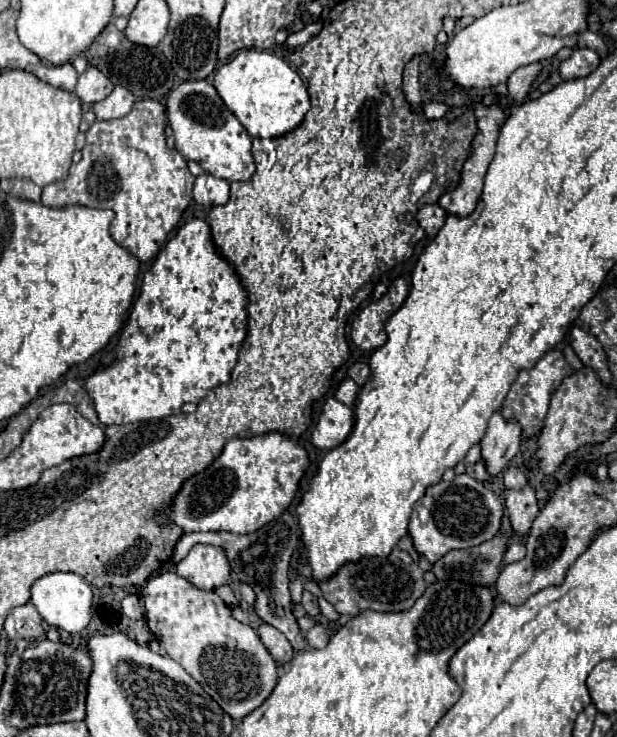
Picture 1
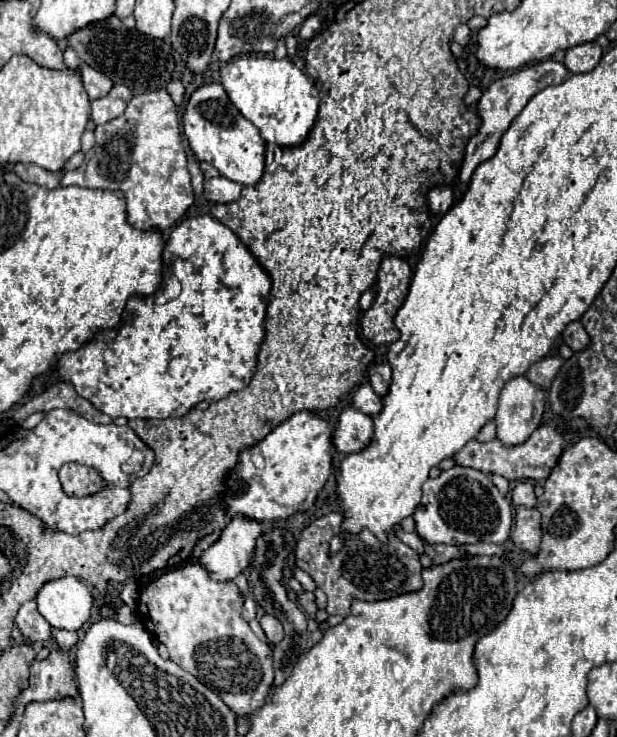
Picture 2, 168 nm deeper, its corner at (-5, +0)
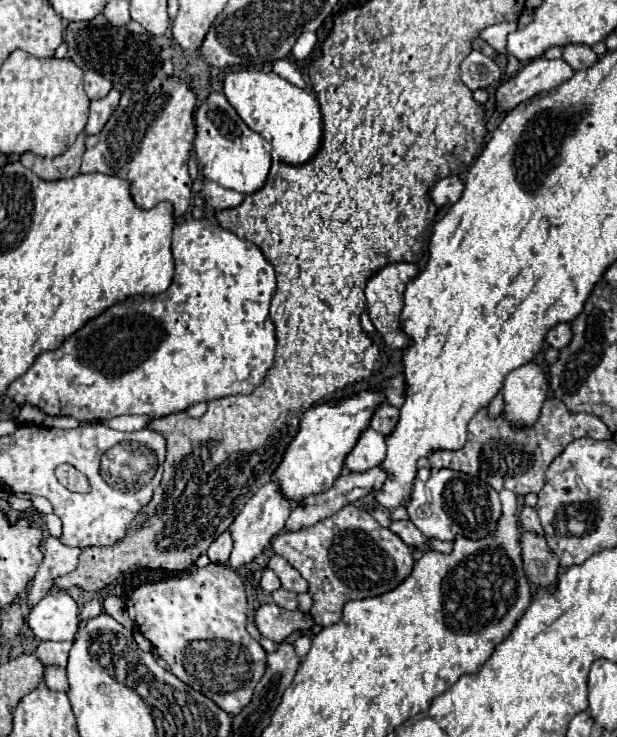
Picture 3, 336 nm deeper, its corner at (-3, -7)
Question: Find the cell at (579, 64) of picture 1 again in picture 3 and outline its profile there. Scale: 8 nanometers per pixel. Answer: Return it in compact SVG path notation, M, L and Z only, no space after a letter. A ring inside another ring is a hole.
M564 45L562 47L562 59L574 69L588 69L598 61L598 55L588 45Z

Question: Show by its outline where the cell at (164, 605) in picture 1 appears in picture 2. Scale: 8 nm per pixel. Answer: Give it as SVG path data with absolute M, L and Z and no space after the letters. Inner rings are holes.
M192 562L180 568L172 568L158 580L150 582L138 596L138 614L146 630L156 634L156 638L168 648L172 662L216 692L236 716L252 716L262 708L262 704L266 704L274 682L274 668L272 646L262 642L250 630L248 622L242 618L242 602L244 598L238 594L234 582L214 582L200 564Z

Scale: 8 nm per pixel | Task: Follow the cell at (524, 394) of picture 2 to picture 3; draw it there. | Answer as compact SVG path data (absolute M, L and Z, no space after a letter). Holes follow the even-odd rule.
M536 363L514 369L504 381L504 419L514 427L532 425L548 397L546 373Z

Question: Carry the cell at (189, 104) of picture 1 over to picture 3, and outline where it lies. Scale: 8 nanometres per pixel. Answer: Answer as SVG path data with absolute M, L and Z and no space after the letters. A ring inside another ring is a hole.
M212 93L198 109L196 109L196 141L194 153L200 167L200 173L218 183L220 187L238 191L242 195L256 193L270 171L270 143L254 133L234 111L228 99L222 93Z

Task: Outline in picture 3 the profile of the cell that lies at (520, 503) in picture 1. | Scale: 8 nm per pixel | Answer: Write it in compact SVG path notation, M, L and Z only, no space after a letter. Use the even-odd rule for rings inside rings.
M526 531L522 535L522 557L530 583L538 587L552 587L556 583L558 559L552 555L544 537Z

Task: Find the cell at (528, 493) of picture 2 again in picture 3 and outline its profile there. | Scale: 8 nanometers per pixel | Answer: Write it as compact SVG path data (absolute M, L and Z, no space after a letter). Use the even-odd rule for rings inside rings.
M524 505L520 509L520 525L522 525L524 531L532 531L536 535L544 535L544 529L540 525L540 519L538 519L538 515L536 515L536 511L532 507L526 507Z

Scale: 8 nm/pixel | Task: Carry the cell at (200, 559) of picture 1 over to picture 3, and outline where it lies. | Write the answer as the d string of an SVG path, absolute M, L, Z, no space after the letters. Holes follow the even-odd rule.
M276 481L260 487L260 491L244 505L244 509L240 511L240 515L234 519L234 523L230 525L232 531L232 539L234 539L234 551L230 555L228 567L238 569L246 563L250 563L258 553L264 551L264 547L270 543L270 539L274 535L278 535L284 529L284 523L288 519L292 511L290 501L280 493L280 485Z

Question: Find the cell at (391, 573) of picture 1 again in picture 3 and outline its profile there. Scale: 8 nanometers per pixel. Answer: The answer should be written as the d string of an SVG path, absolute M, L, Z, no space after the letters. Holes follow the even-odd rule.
M350 503L308 529L276 535L272 549L308 581L308 595L314 599L310 615L320 627L338 623L346 601L394 589L410 575L414 565L412 549L396 533L382 527L368 511Z

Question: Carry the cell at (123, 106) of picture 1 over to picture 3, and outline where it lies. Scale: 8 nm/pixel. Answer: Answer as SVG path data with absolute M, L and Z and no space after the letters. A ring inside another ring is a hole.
M112 89L104 99L96 99L90 103L90 117L86 123L86 133L88 135L98 135L102 131L102 127L106 125L106 121L110 119L110 115L114 113L114 109L118 107L120 101L120 93L116 89Z

